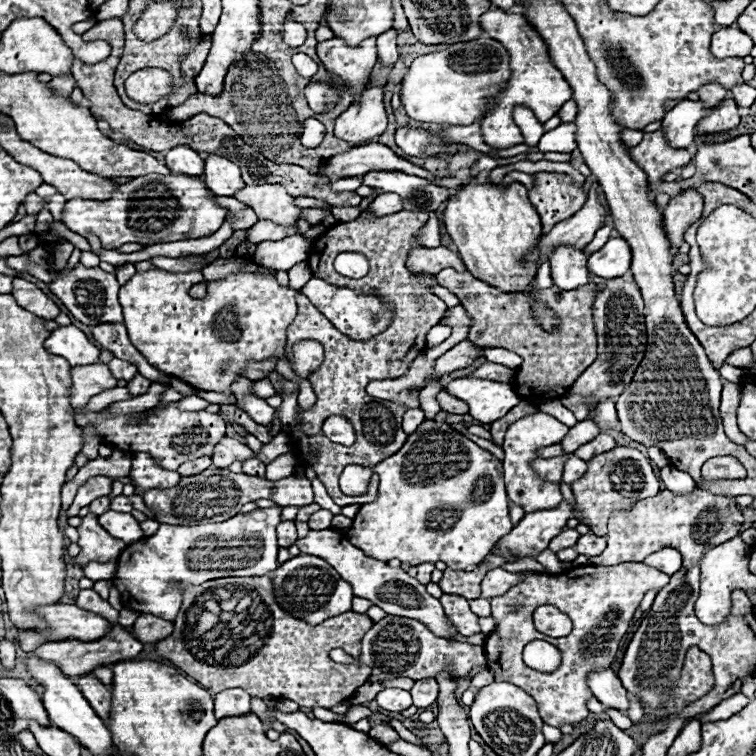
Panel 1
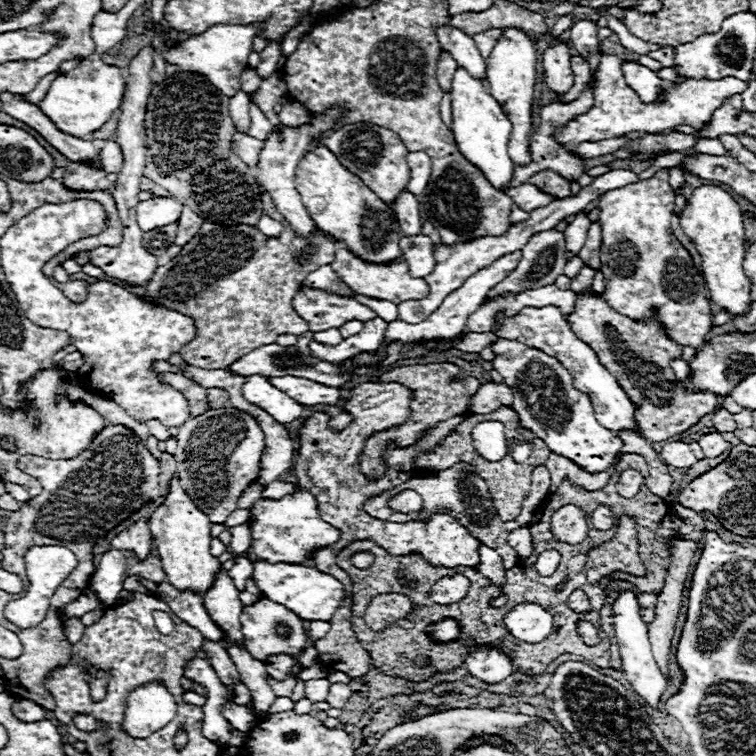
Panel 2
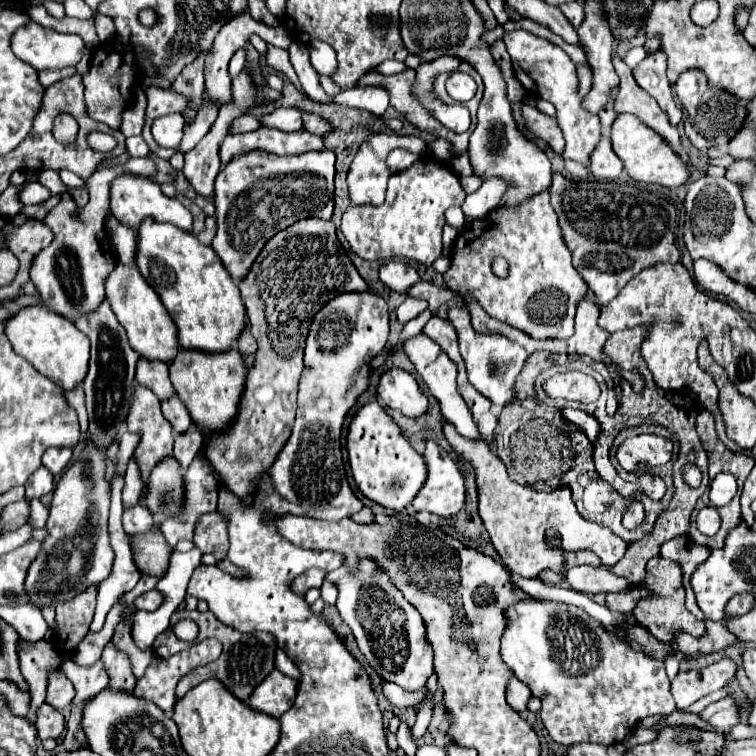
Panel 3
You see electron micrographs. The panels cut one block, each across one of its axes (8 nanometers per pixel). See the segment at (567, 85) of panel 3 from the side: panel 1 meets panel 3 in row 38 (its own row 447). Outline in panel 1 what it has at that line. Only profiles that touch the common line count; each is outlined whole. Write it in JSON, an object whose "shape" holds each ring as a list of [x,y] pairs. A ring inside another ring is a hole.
{"shape":[[[544,412],[528,414],[528,416],[516,420],[507,429],[502,445],[505,452],[503,460],[505,486],[508,488],[510,500],[516,502],[518,506],[522,506],[526,514],[528,512],[538,512],[538,510],[550,510],[550,508],[556,508],[562,502],[560,484],[540,478],[534,472],[534,468],[530,466],[530,462],[538,458],[540,448],[560,444],[566,434],[568,434],[568,426],[564,426],[562,422],[558,422],[556,418],[552,418],[552,416],[544,414]]]}

